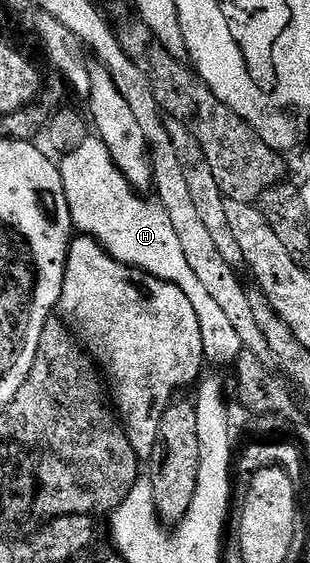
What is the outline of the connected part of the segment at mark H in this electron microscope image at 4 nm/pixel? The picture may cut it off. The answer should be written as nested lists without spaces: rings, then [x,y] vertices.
[[[88,137],[77,149],[63,155],[57,166],[65,185],[72,228],[80,236],[97,240],[117,261],[177,285],[177,289],[193,301],[193,313],[197,313],[201,325],[204,360],[215,367],[230,368],[235,364],[245,350],[241,337],[237,337],[237,329],[233,329],[229,317],[225,317],[225,309],[219,308],[217,301],[209,297],[205,285],[193,274],[163,206],[154,198],[143,199],[147,197],[129,185],[113,157],[109,157],[109,149],[105,149],[97,137]]]

